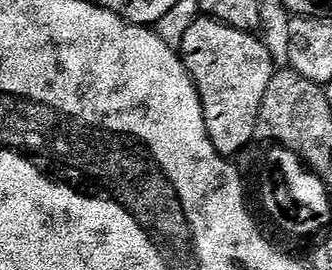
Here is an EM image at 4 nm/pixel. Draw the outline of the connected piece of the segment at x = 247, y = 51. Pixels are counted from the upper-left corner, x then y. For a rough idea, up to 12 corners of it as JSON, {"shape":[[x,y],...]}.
{"shape":[[201,16],[178,48],[216,151],[253,145],[272,54]]}

